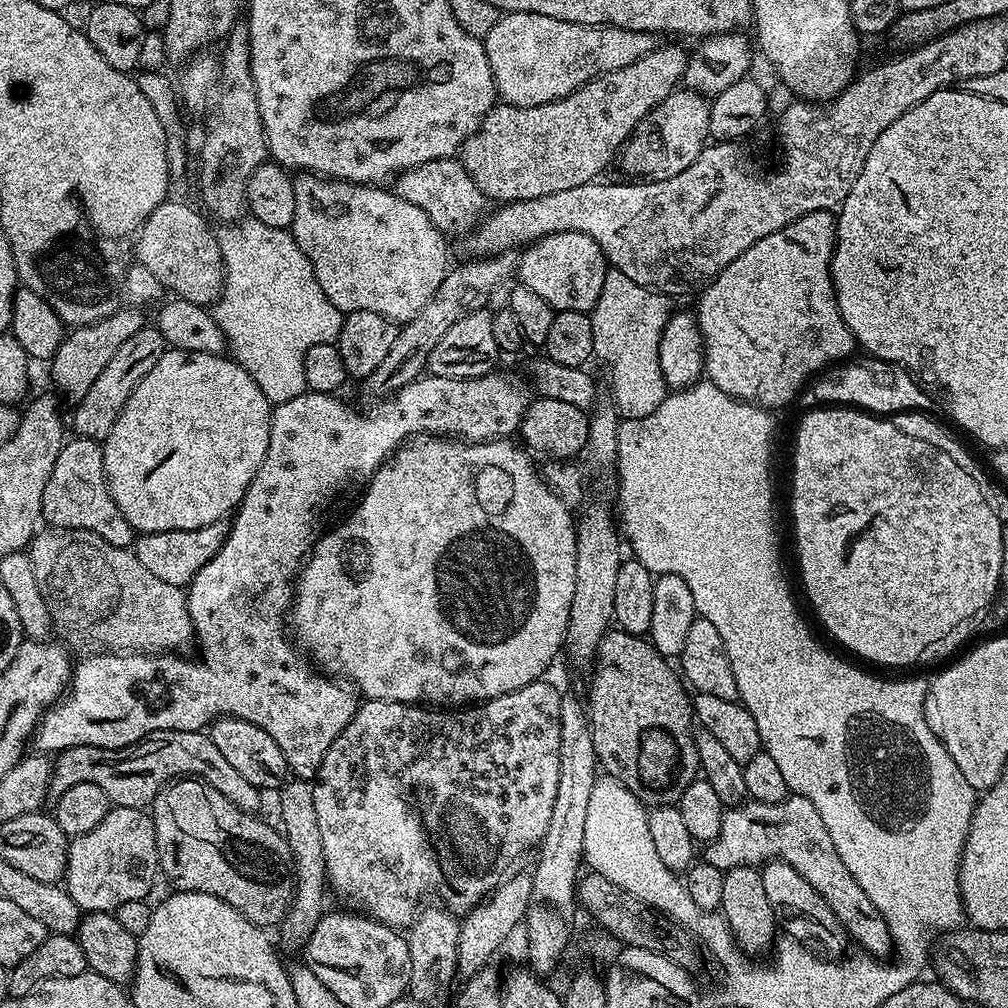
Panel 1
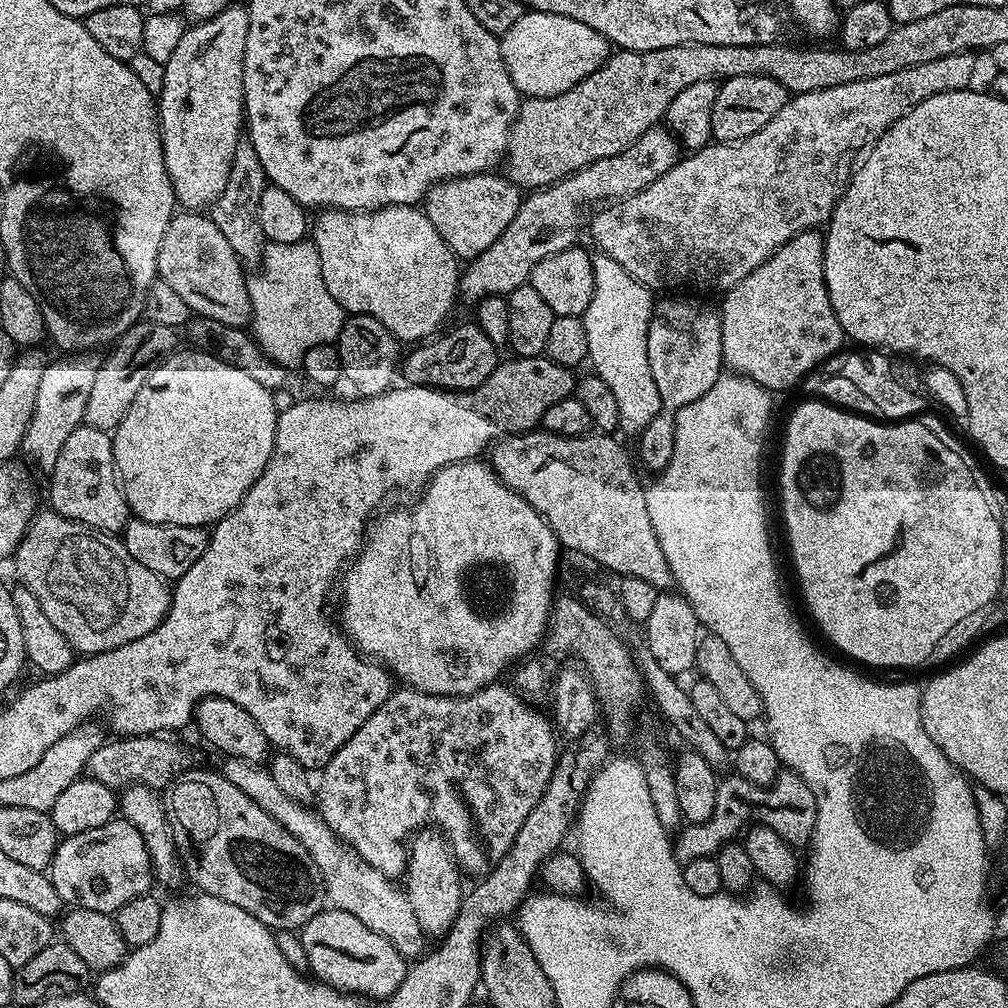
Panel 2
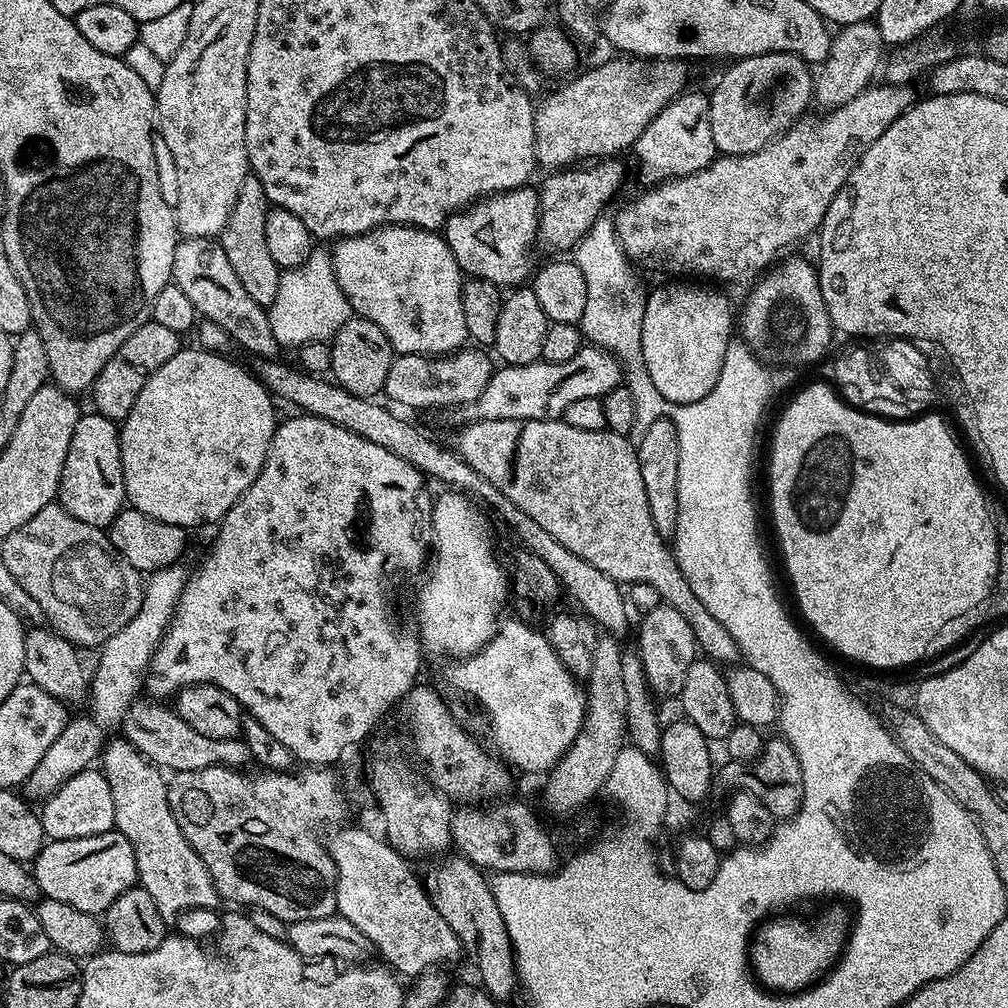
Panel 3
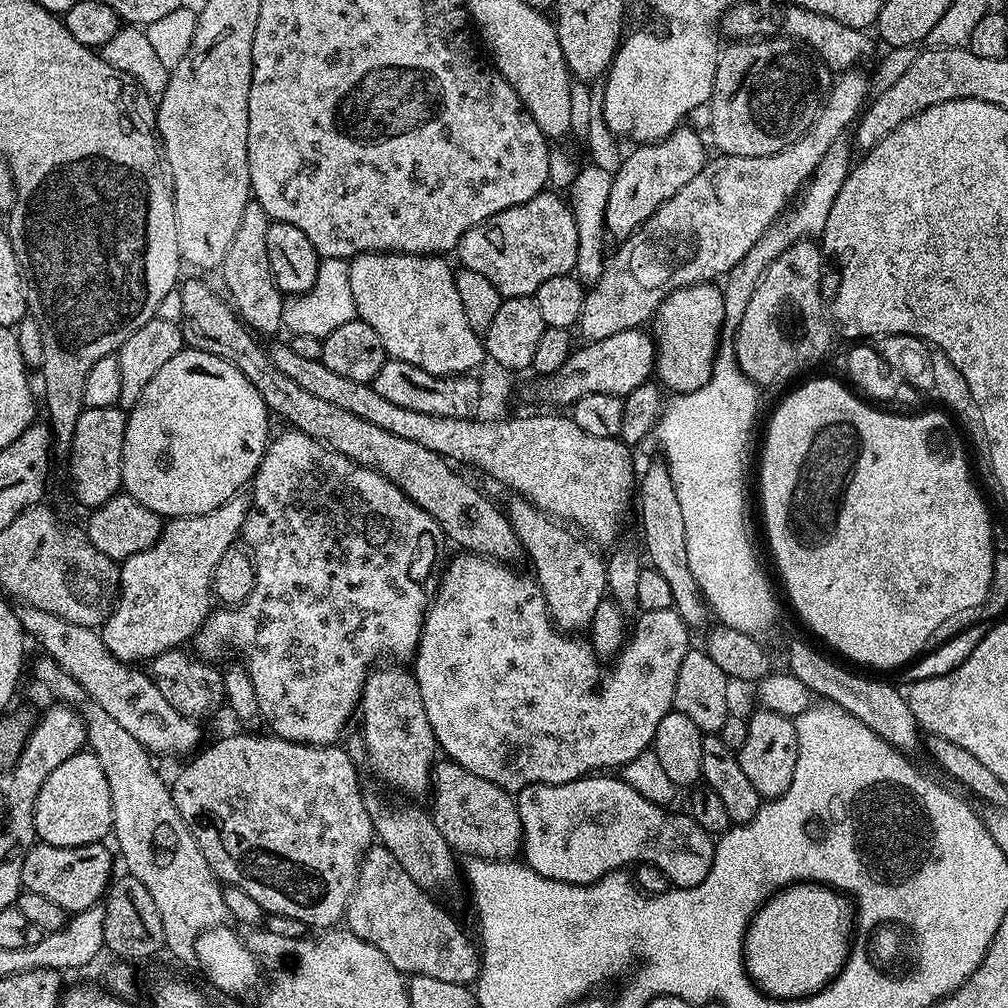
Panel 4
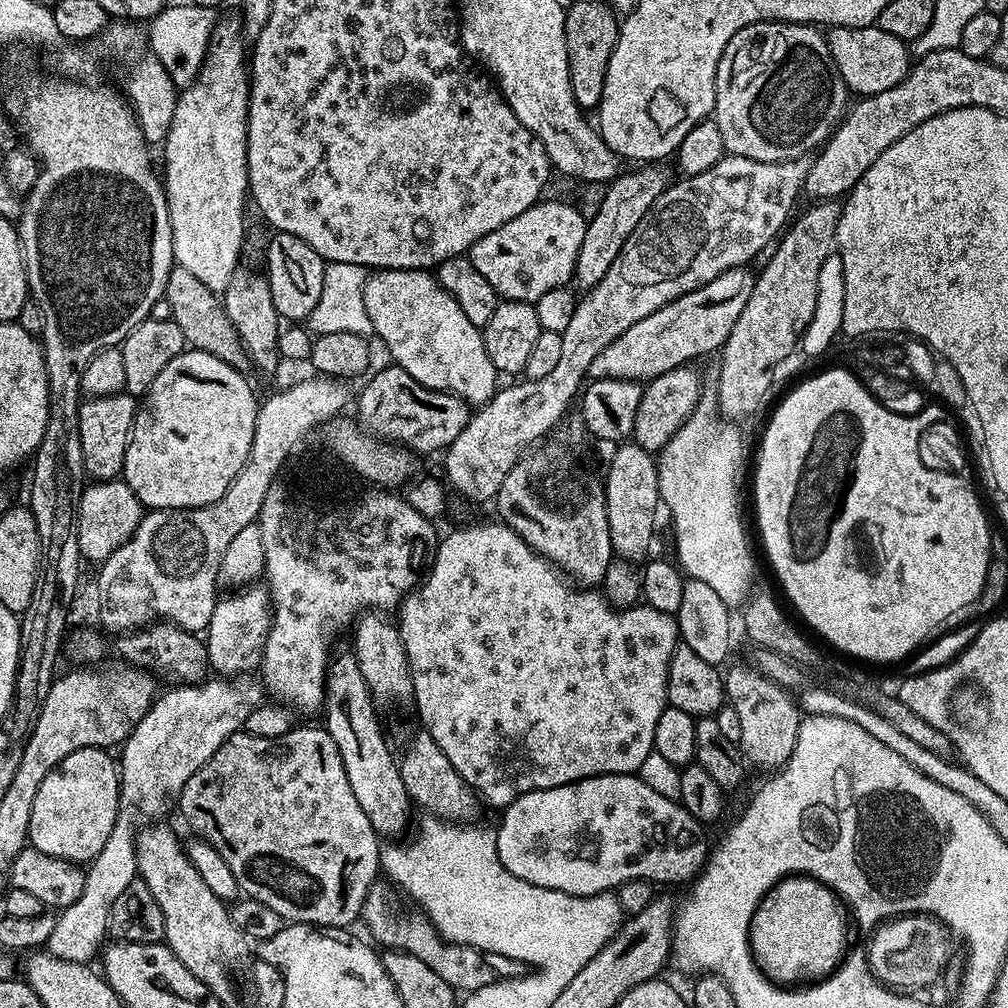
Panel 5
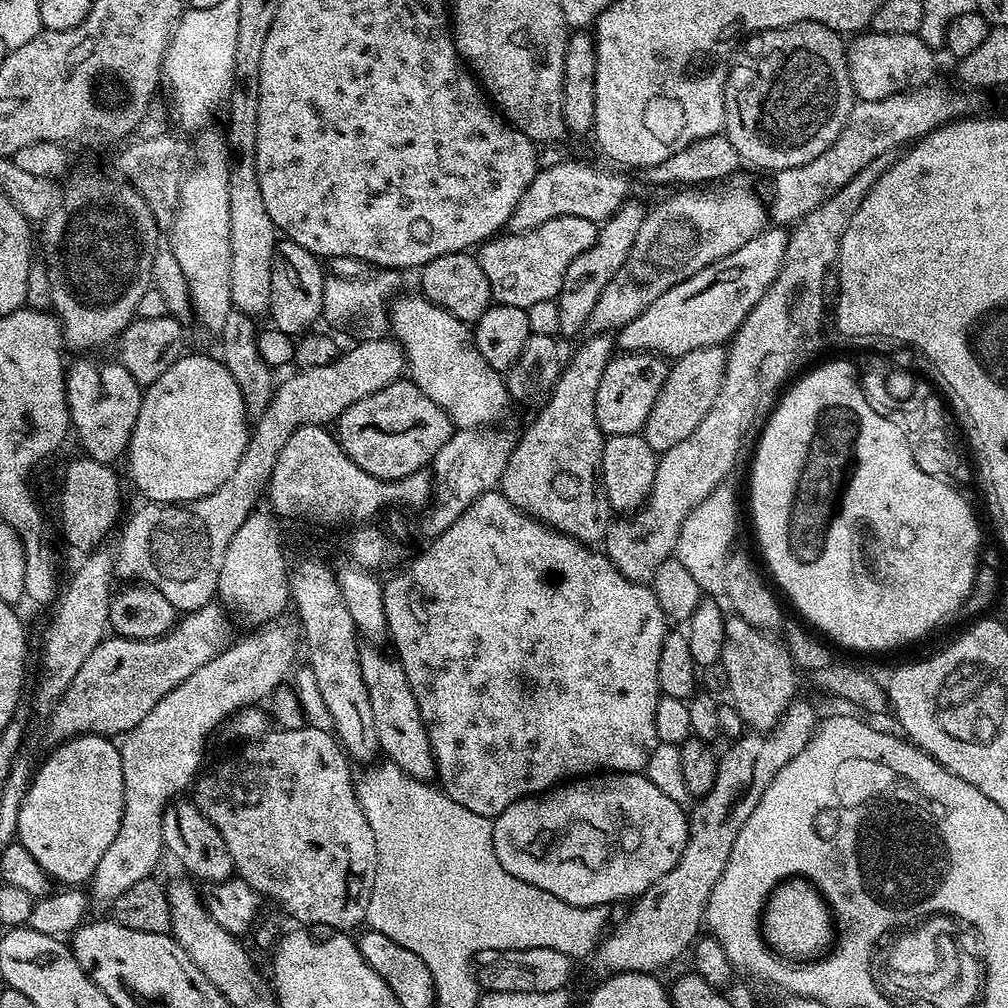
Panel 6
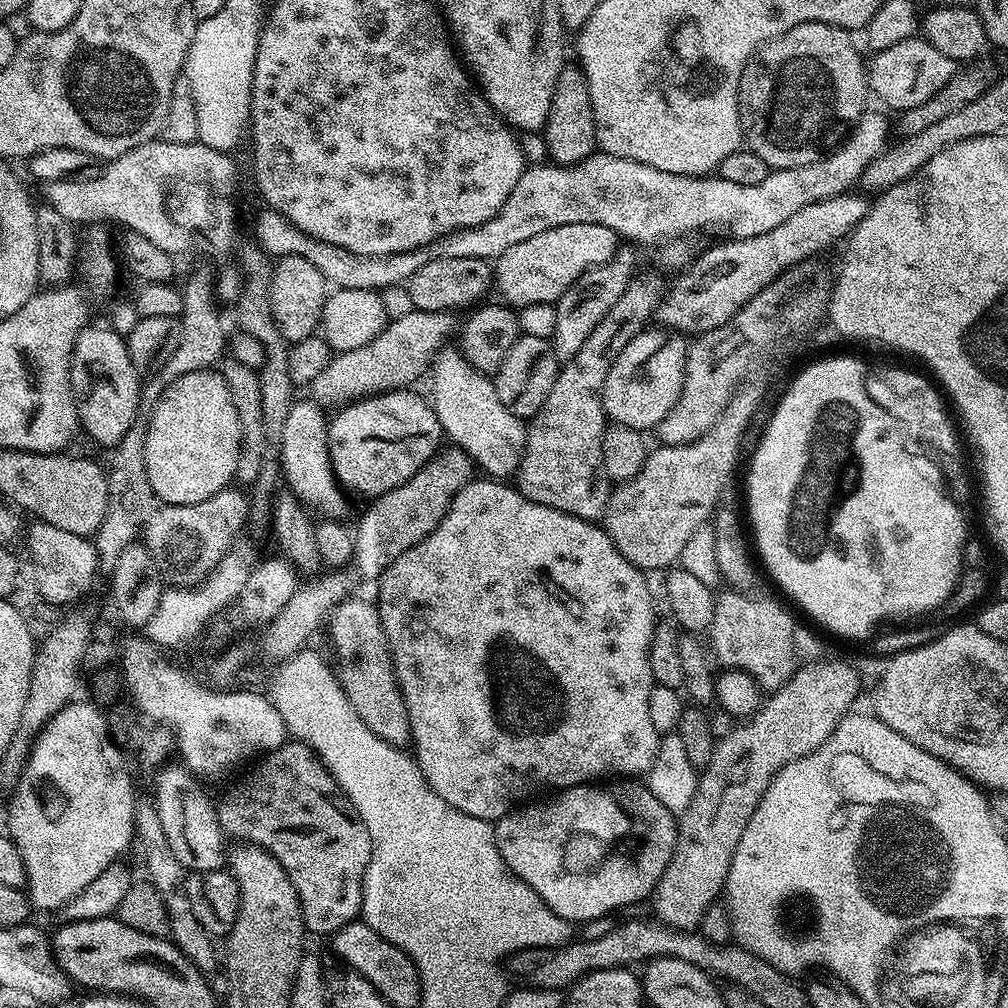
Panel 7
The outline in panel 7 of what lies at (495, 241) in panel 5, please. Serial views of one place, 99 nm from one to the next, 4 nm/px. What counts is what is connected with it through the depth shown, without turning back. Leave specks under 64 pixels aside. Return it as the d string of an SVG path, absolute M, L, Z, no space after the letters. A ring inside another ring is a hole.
M590 222L571 224L570 226L554 226L554 230L542 230L542 234L534 234L534 238L526 238L526 242L518 242L518 246L510 246L506 254L494 261L494 288L500 291L503 303L519 310L531 304L555 304L560 295L594 266L602 266L614 258L616 249L621 247L621 237L617 236L610 226L598 226Z

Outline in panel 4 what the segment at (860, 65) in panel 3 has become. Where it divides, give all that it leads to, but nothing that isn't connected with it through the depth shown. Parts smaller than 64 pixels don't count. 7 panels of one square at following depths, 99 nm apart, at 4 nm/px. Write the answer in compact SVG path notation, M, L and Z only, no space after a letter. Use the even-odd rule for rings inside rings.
M849 70L839 73L831 81L830 87L820 105L820 111L816 113L816 120L813 124L802 133L794 143L786 146L781 152L775 152L769 156L725 156L717 155L717 160L705 163L704 169L697 174L691 181L686 182L686 186L682 186L677 194L663 203L647 219L647 222L640 225L634 232L631 233L624 241L619 243L619 248L604 265L604 270L601 276L593 286L585 293L582 314L580 315L580 323L578 325L579 332L581 331L587 341L601 340L602 338L610 337L611 334L621 333L622 330L641 327L653 317L659 305L668 297L670 293L682 287L689 287L692 284L703 284L705 282L715 281L717 278L723 278L728 275L728 272L734 266L738 266L738 262L742 262L742 258L746 258L746 254L750 254L750 250L754 250L754 242L758 242L758 238L762 238L762 234L766 234L766 230L772 227L777 220L780 219L782 213L793 203L794 197L803 189L804 185L812 179L812 175L816 173L818 162L822 162L822 157L825 156L826 150L830 150L831 144L842 135L845 135L855 125L859 115L864 111L870 100L870 80L867 75L863 76L860 70Z

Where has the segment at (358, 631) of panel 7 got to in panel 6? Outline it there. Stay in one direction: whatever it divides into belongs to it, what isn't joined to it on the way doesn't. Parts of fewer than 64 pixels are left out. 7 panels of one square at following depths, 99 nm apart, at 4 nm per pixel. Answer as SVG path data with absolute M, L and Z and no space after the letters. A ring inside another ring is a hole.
M361 647L360 666L362 682L366 684L370 696L374 734L378 734L380 752L388 755L385 756L387 763L398 765L406 774L410 774L410 778L425 782L435 781L437 779L436 759L432 753L424 719L418 710L418 702L410 690L406 670L402 670L399 660L395 658L387 660L376 648L379 647Z

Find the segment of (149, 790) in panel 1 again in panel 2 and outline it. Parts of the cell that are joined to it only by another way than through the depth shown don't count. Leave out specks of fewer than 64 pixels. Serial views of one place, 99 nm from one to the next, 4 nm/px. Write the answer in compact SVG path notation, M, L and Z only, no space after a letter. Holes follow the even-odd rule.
M160 734L109 739L94 754L90 754L87 779L102 782L102 786L113 790L130 788L133 784L144 784L157 790L167 789L185 767L183 750L168 739L172 738L165 738Z

